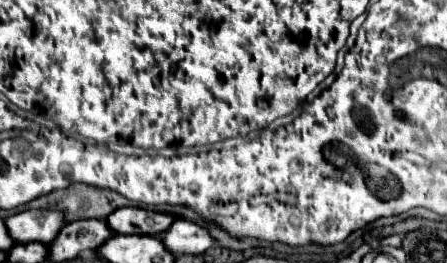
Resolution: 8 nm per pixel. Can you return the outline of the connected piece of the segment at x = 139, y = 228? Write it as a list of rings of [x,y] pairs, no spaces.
[[[121,207],[105,223],[119,235],[161,235],[173,223],[173,217],[139,207]]]

